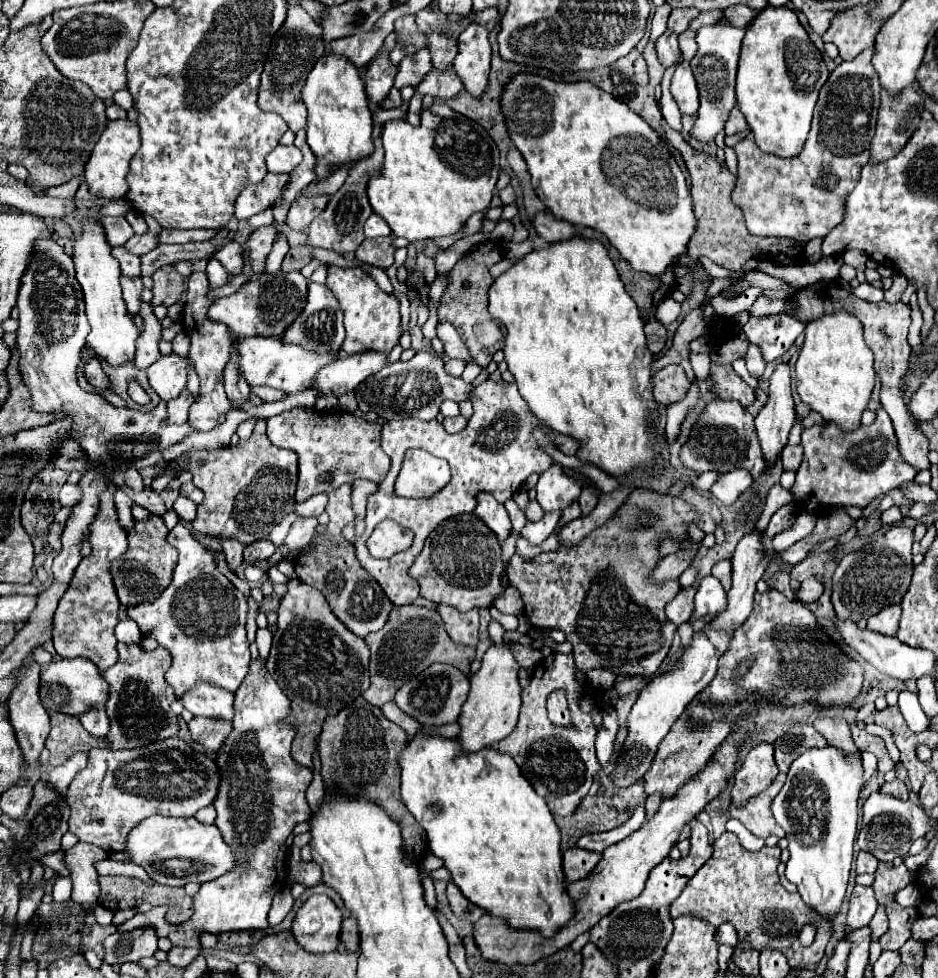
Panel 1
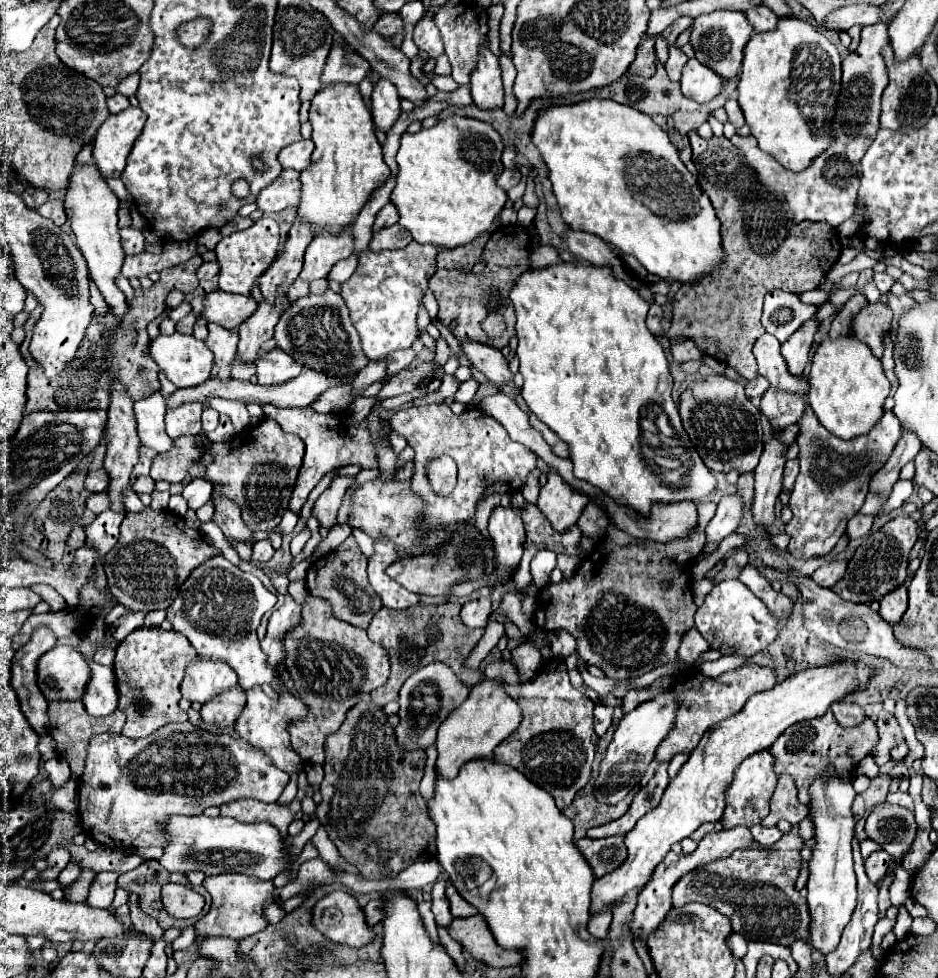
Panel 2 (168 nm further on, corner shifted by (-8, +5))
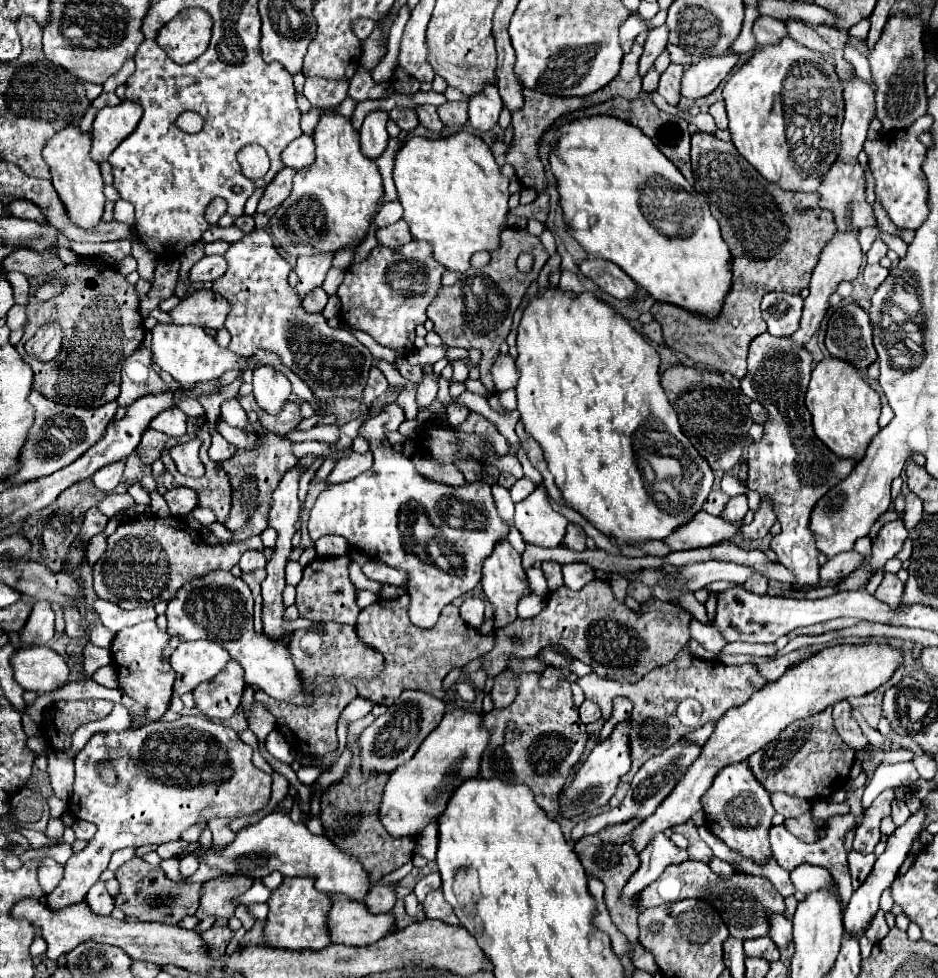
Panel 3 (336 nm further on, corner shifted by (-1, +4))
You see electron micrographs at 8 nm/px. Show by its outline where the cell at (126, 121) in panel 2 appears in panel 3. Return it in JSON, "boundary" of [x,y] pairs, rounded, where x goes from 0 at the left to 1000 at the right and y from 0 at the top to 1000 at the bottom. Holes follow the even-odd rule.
{"boundary":[[[132,102],[126,108],[113,108],[104,112],[98,129],[98,162],[111,166],[119,153],[145,133],[151,121],[151,108]]]}

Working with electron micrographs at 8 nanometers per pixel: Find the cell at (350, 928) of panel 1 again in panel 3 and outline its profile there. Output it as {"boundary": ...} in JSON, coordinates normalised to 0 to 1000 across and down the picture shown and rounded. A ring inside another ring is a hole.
{"boundary":[[[403,904],[399,908],[394,908],[392,916],[390,916],[390,926],[394,933],[399,935],[407,935],[407,933],[416,933],[418,926],[422,924],[422,910],[420,904]]]}

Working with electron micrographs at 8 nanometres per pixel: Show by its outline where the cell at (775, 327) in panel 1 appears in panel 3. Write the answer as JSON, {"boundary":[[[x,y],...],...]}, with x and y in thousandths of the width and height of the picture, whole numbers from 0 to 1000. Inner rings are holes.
{"boundary":[[[819,299],[812,305],[812,323],[825,344],[844,344],[853,333],[855,305],[840,299]]]}

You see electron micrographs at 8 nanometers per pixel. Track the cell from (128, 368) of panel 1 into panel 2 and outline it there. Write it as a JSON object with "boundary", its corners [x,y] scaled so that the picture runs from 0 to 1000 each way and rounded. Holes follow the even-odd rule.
{"boundary":[[[206,263],[199,269],[193,271],[184,271],[180,275],[172,277],[172,285],[161,293],[161,296],[150,296],[144,300],[140,312],[138,312],[138,320],[133,324],[133,328],[125,328],[125,324],[118,324],[116,320],[106,328],[103,324],[99,324],[97,334],[93,336],[93,345],[86,353],[86,357],[82,359],[80,369],[63,383],[63,388],[52,390],[44,375],[39,375],[39,371],[35,369],[35,365],[31,363],[31,349],[33,349],[33,340],[35,334],[42,326],[44,314],[39,314],[37,318],[31,320],[31,328],[25,332],[27,336],[27,349],[22,351],[22,363],[31,375],[31,383],[29,383],[29,414],[27,414],[27,422],[33,422],[33,418],[112,418],[114,416],[114,388],[116,385],[127,385],[129,392],[138,398],[138,404],[148,410],[155,406],[161,406],[165,400],[172,398],[170,390],[170,375],[159,363],[159,353],[157,353],[157,332],[170,324],[174,320],[174,312],[176,312],[176,304],[180,302],[180,298],[191,296],[193,300],[204,300],[208,298],[208,293],[212,291],[210,285],[210,275],[214,271],[214,263]]]}

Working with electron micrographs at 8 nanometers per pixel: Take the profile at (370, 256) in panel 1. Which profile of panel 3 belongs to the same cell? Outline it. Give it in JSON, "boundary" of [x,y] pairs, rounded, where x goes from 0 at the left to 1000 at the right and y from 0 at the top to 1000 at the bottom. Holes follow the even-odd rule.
{"boundary":[[[424,225],[416,231],[409,231],[403,235],[403,247],[414,252],[414,254],[424,254],[424,252],[431,252],[433,247],[439,245],[439,239],[437,239],[437,231],[431,227],[431,225]]]}

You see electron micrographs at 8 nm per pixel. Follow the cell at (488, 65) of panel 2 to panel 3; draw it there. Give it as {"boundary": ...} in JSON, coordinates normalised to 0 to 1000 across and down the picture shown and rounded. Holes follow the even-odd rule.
{"boundary":[[[520,86],[512,96],[501,100],[501,129],[520,135],[531,127],[531,119],[535,115],[535,102],[531,96],[531,90],[527,86]]]}

